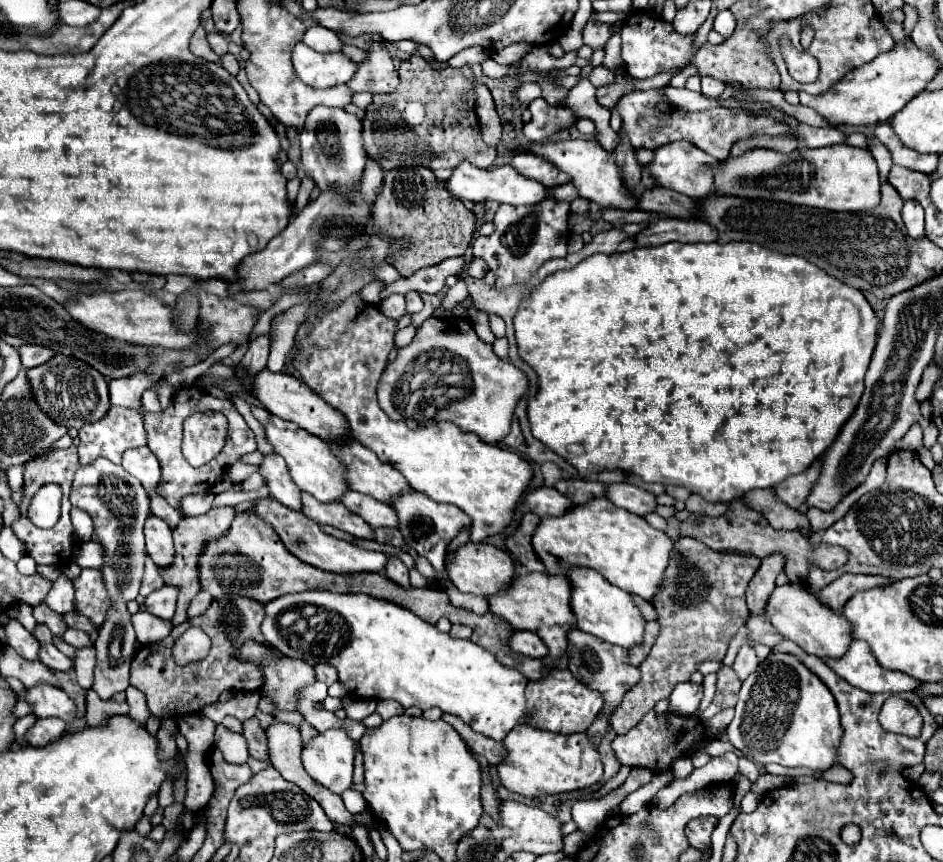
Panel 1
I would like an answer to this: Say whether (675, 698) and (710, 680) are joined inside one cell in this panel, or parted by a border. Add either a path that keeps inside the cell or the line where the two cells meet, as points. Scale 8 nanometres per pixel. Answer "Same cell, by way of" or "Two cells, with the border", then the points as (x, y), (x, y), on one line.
Two cells, with the border (693, 716), (693, 714), (700, 708), (700, 703), (703, 699), (704, 688), (702, 685)

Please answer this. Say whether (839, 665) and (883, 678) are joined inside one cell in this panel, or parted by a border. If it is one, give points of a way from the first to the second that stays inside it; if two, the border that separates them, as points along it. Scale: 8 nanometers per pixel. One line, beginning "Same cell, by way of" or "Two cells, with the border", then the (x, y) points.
Same cell, by way of (860, 679)

